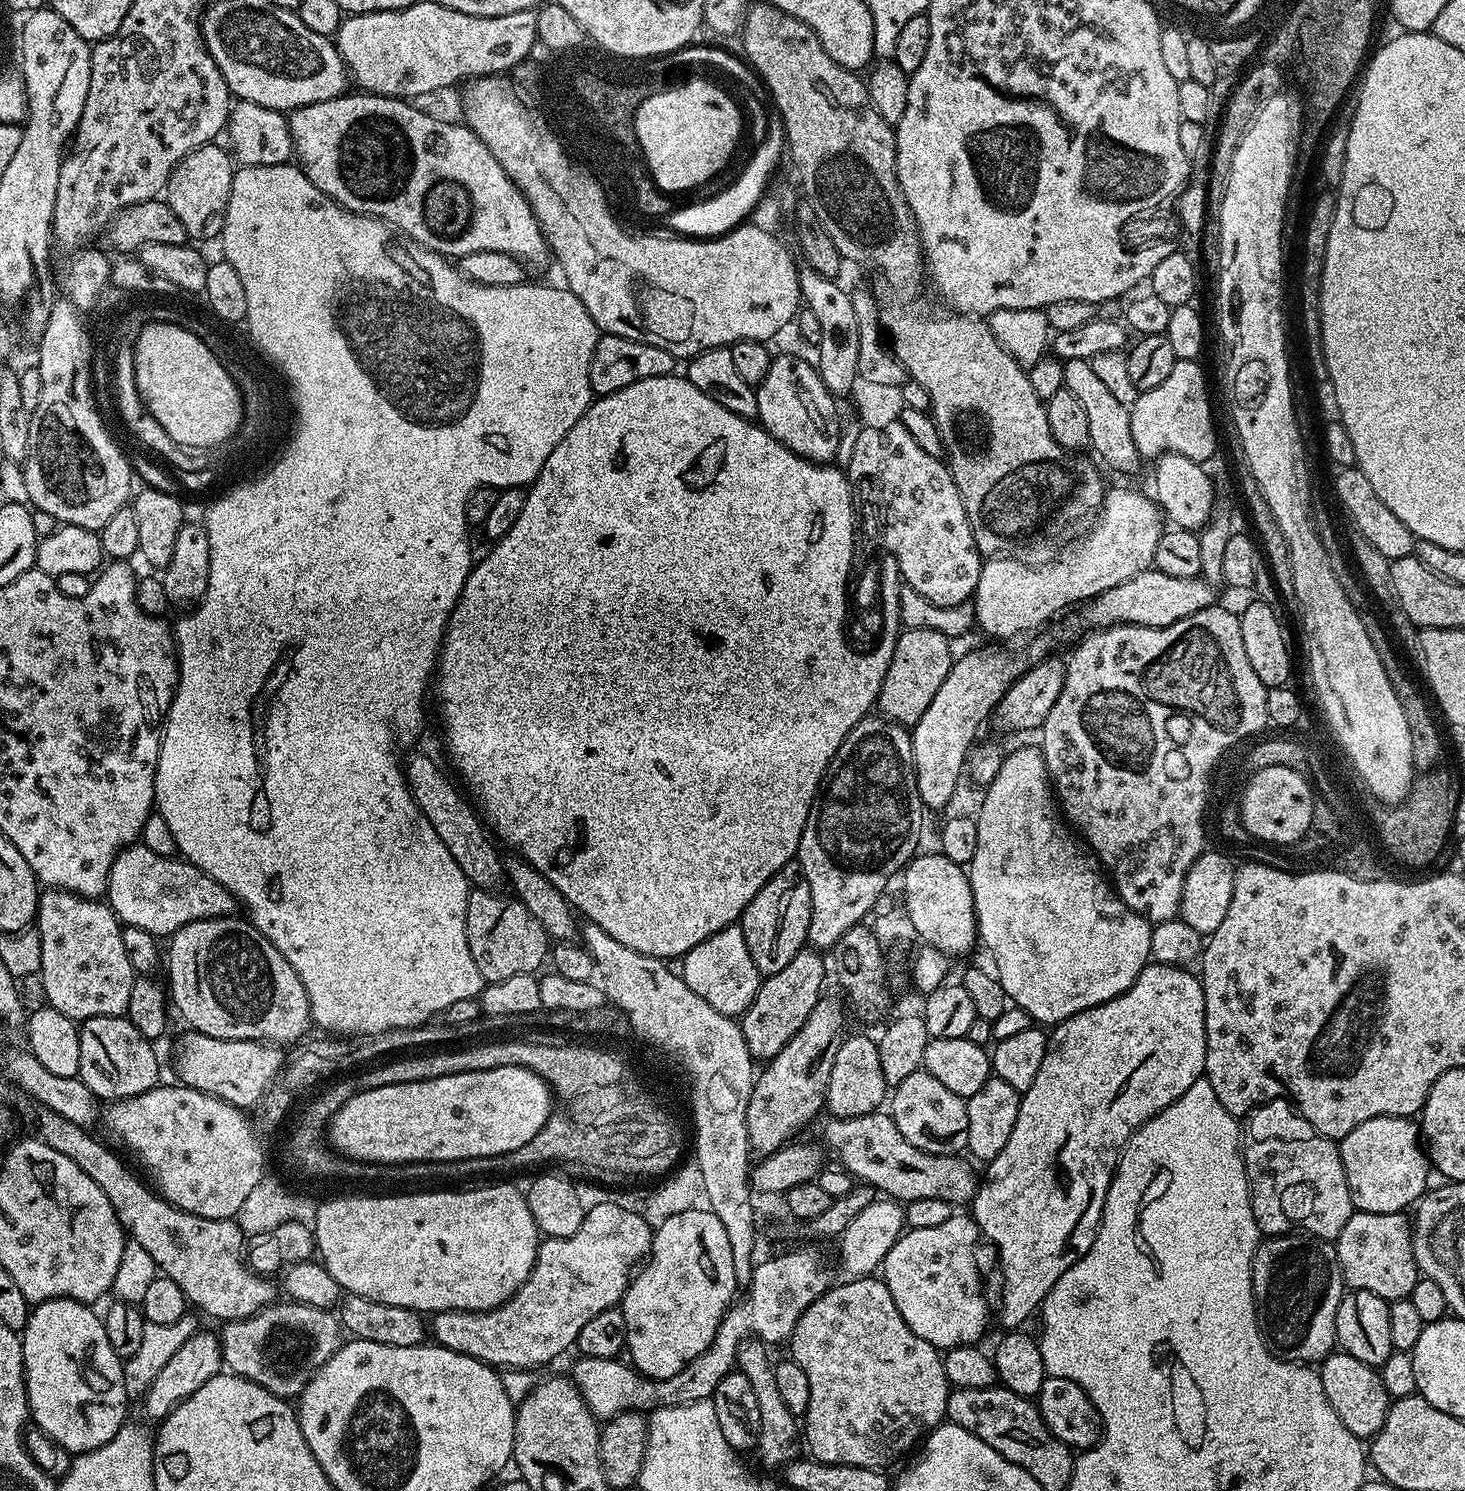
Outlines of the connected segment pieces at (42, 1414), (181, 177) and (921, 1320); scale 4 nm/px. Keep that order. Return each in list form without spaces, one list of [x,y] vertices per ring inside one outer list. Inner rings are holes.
[[[43,1300],[41,1304],[35,1305],[29,1311],[28,1321],[22,1333],[22,1343],[24,1346],[24,1388],[28,1391],[28,1411],[31,1423],[37,1429],[46,1433],[60,1448],[71,1454],[98,1450],[102,1446],[106,1446],[106,1442],[114,1440],[118,1430],[126,1422],[127,1416],[124,1415],[127,1414],[128,1407],[130,1407],[126,1386],[124,1385],[124,1365],[120,1356],[114,1354],[114,1346],[110,1346],[110,1338],[106,1338],[103,1319],[99,1315],[95,1316],[91,1312],[92,1310],[89,1305],[81,1304],[79,1300]]]
[[[219,143],[203,144],[201,148],[194,149],[170,174],[166,189],[166,202],[174,214],[178,214],[178,222],[186,226],[186,234],[193,240],[213,240],[219,237],[224,229],[224,215],[230,202],[230,186],[232,185],[232,173],[234,160],[227,147],[219,148]]]
[[[953,1214],[946,1218],[946,1222],[926,1230],[908,1228],[886,1254],[882,1279],[890,1290],[890,1298],[894,1298],[894,1306],[898,1306],[898,1314],[906,1318],[906,1326],[910,1326],[918,1338],[926,1338],[926,1342],[935,1348],[947,1350],[963,1344],[975,1345],[988,1328],[988,1300],[984,1297],[984,1284],[980,1281],[980,1260],[976,1257],[980,1252],[980,1244],[980,1228],[971,1215]]]

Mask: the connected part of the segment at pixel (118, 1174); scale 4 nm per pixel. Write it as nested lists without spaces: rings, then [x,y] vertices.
[[[33,1107],[32,1116],[36,1119],[35,1135],[44,1141],[46,1146],[66,1154],[89,1178],[94,1178],[98,1186],[110,1198],[110,1206],[114,1206],[116,1216],[125,1233],[136,1241],[143,1250],[146,1250],[156,1263],[157,1269],[163,1275],[169,1276],[178,1286],[182,1286],[184,1296],[188,1299],[193,1309],[201,1308],[208,1316],[213,1316],[219,1322],[229,1320],[245,1320],[246,1317],[262,1311],[277,1299],[276,1288],[271,1284],[271,1279],[265,1278],[252,1271],[246,1263],[246,1237],[239,1223],[235,1219],[211,1220],[195,1216],[193,1212],[184,1212],[175,1208],[167,1200],[161,1198],[151,1187],[146,1188],[131,1172],[124,1168],[119,1158],[104,1144],[99,1144],[91,1135],[89,1129],[79,1128],[74,1122],[62,1118],[49,1108]]]

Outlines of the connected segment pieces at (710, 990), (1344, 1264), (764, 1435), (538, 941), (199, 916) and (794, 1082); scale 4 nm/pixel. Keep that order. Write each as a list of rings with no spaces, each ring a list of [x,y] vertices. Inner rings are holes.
[[[738,926],[718,930],[710,938],[698,942],[683,957],[685,962],[684,980],[691,990],[705,1002],[710,1002],[718,1014],[739,1018],[754,1002],[758,994],[762,977],[758,966],[754,966],[754,958],[750,958],[750,950],[746,950],[746,938]]]
[[[1353,1211],[1334,1241],[1344,1283],[1349,1289],[1378,1294],[1378,1298],[1389,1302],[1411,1297],[1422,1273],[1414,1258],[1412,1220],[1406,1217],[1404,1212],[1374,1214]]]
[[[755,1338],[743,1340],[736,1355],[736,1368],[746,1376],[750,1387],[754,1389],[754,1398],[758,1398],[758,1411],[762,1421],[762,1430],[758,1434],[756,1448],[760,1460],[768,1468],[783,1469],[797,1459],[802,1452],[802,1424],[782,1402],[778,1394],[778,1382],[774,1382],[774,1364],[768,1361],[769,1349]]]
[[[472,890],[468,894],[468,905],[466,906],[466,942],[470,946],[470,954],[474,958],[474,966],[478,966],[478,974],[482,974],[482,978],[488,984],[494,982],[502,982],[506,978],[514,978],[514,974],[536,974],[541,971],[540,967],[545,967],[546,961],[550,956],[550,937],[546,934],[546,930],[542,930],[542,922],[538,922],[538,918],[534,918],[534,914],[530,914],[530,910],[526,910],[526,906],[522,901],[508,896],[496,896],[492,890]]]
[[[141,842],[122,849],[114,858],[108,874],[106,903],[121,925],[146,930],[157,938],[171,937],[190,922],[231,916],[238,908],[236,897],[198,866],[183,858],[159,857]]]
[[[821,995],[798,1034],[782,1046],[775,1058],[763,1065],[764,1073],[755,1077],[750,1106],[746,1110],[746,1126],[751,1151],[760,1152],[756,1154],[761,1157],[784,1147],[795,1137],[792,1136],[795,1132],[802,1131],[819,1112],[825,1111],[826,1086],[830,1082],[834,1054],[840,1049],[840,1041],[845,1035],[842,1008],[828,995]]]

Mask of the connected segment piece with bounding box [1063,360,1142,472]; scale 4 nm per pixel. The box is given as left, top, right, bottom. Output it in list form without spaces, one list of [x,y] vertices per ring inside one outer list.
[[[1065,360],[1063,369],[1063,387],[1068,388],[1070,394],[1074,394],[1074,398],[1078,398],[1078,403],[1086,409],[1086,423],[1090,426],[1088,443],[1091,451],[1100,455],[1099,463],[1109,464],[1116,472],[1134,471],[1142,464],[1142,457],[1138,454],[1130,434],[1129,405],[1118,402],[1118,398],[1110,395],[1110,390],[1106,390],[1106,385],[1095,376],[1091,360]]]

